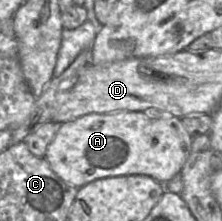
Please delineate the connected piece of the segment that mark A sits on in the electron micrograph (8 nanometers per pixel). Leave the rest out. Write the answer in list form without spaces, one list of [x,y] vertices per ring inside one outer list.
[[[155,109],[148,110],[91,113],[64,122],[58,126],[54,139],[48,145],[45,159],[59,178],[75,188],[98,179],[123,175],[146,175],[165,184],[181,172],[190,154],[193,137],[184,128],[181,118]]]

